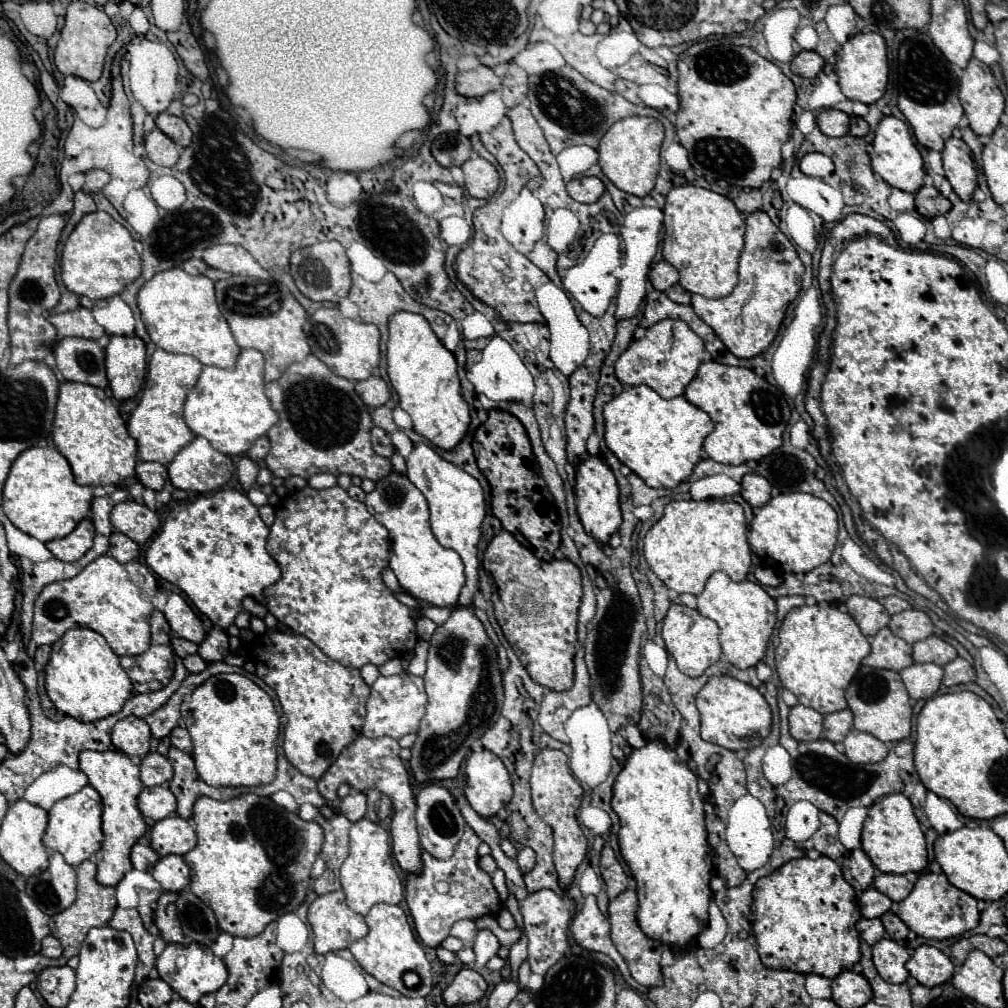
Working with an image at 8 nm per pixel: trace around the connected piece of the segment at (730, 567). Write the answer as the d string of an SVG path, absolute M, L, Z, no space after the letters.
M675 500L651 526L643 540L643 554L655 576L671 590L701 594L713 572L725 572L733 582L745 580L751 568L747 522L737 502Z

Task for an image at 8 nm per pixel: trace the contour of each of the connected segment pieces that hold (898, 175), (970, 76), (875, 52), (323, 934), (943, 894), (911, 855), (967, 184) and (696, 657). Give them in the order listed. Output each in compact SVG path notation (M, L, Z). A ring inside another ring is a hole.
M887 116L879 122L877 132L875 132L875 140L873 140L871 166L889 186L899 188L903 192L915 194L923 186L923 176L925 176L923 158L921 158L919 150L915 148L913 140L911 140L911 134L909 134L903 120L895 118L895 116Z
M971 58L961 76L959 100L971 130L977 136L991 136L993 130L999 126L1005 98L997 88L989 66L977 58Z
M869 32L869 34L855 34L851 36L841 50L837 52L837 64L835 64L835 74L839 78L841 92L855 102L863 104L873 104L885 94L887 86L887 76L889 76L889 66L887 66L887 46L881 34Z
M343 890L317 896L309 906L307 920L315 934L317 954L343 950L367 934L365 918L349 910Z
M921 874L919 880L913 886L913 892L899 902L897 916L917 934L923 938L933 940L945 940L945 938L957 938L965 934L967 930L973 930L979 924L979 910L977 900L969 896L967 892L955 888L949 884L947 876L941 874Z
M889 794L869 806L869 816L861 832L861 848L875 864L879 872L885 874L907 874L923 872L927 866L927 846L919 822L913 814L913 806L903 794Z
M949 138L943 150L943 168L945 178L951 182L953 190L961 200L971 200L977 186L977 168L973 154L963 140Z
M671 604L663 620L663 640L665 640L667 652L675 658L679 670L693 678L701 676L711 664L715 664L721 658L721 644L717 636L719 636L719 626L713 620L681 604Z

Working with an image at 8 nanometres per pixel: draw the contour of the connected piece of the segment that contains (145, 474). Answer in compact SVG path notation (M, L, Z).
M137 462L137 480L145 486L151 488L155 492L159 492L167 480L167 468L159 462Z

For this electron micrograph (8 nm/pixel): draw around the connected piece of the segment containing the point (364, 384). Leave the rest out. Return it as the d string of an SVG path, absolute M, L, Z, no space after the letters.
M371 376L367 380L361 380L361 382L355 382L355 392L361 396L361 400L371 406L371 408L377 408L377 406L383 406L389 402L391 398L391 392L389 392L389 386L385 384L383 378L379 376Z

